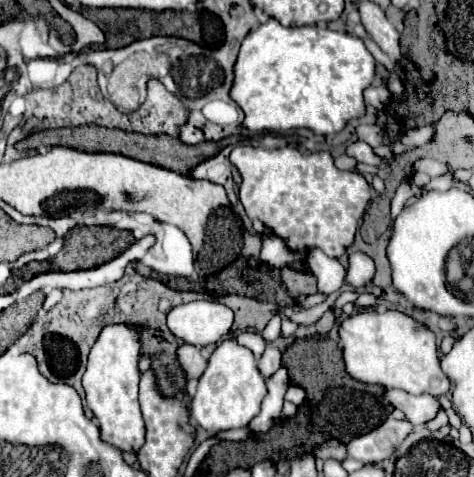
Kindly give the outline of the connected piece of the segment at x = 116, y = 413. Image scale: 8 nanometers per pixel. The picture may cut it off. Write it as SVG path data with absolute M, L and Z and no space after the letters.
M142 323L106 325L90 351L88 367L82 377L86 403L100 421L102 439L118 447L120 451L130 453L136 453L144 445L144 419L138 403L138 381L140 381L138 359L142 353L144 329L146 327Z

